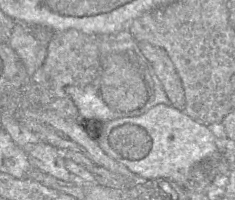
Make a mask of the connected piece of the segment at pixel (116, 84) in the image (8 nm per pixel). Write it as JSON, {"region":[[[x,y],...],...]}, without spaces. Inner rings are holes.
{"region":[[[129,27],[123,31],[110,35],[97,35],[99,37],[99,68],[94,80],[85,87],[67,86],[65,92],[73,100],[78,108],[80,122],[84,128],[89,127],[85,121],[107,122],[118,118],[138,117],[156,105],[172,106],[163,86],[154,72],[151,64],[144,57],[137,41],[129,31]]]}

